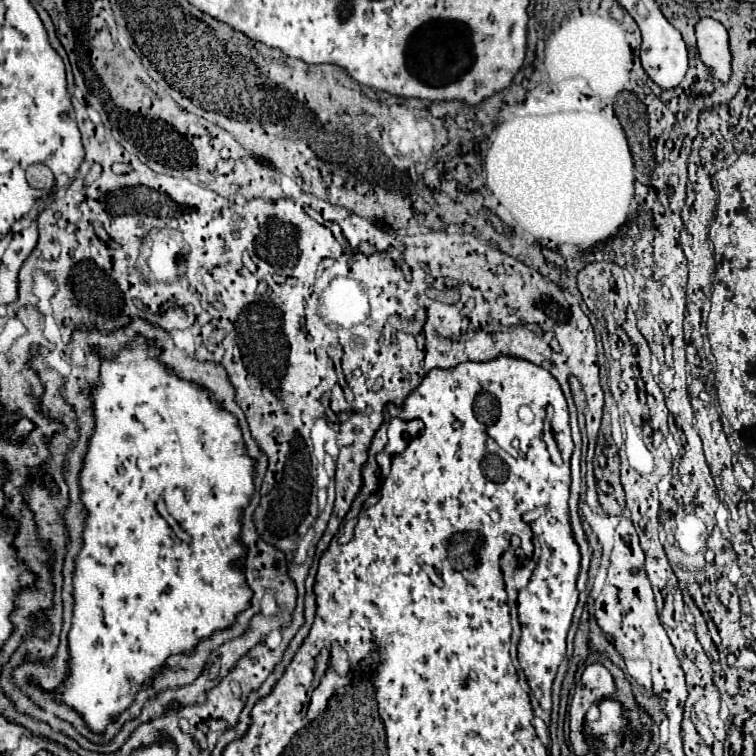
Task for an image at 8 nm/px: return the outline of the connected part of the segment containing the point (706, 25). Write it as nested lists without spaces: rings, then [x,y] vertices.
[[[700,18],[694,28],[702,64],[710,70],[712,78],[726,84],[732,76],[732,52],[728,30],[714,18]]]

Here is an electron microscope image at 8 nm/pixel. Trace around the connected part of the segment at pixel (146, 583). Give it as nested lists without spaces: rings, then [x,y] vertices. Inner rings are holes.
[[[138,338],[128,348],[120,350],[112,360],[104,360],[100,368],[100,386],[94,388],[94,416],[96,416],[96,430],[90,438],[88,454],[84,458],[84,466],[80,472],[80,488],[82,488],[82,502],[88,510],[88,524],[84,530],[84,548],[76,558],[76,572],[74,572],[74,618],[72,618],[72,630],[68,634],[68,648],[70,648],[70,674],[66,676],[64,684],[58,688],[56,698],[70,704],[74,710],[78,710],[88,728],[94,732],[102,732],[112,716],[118,716],[124,708],[128,708],[134,702],[134,696],[140,688],[140,684],[148,678],[152,678],[164,660],[174,652],[190,652],[200,638],[210,636],[214,630],[226,628],[232,624],[234,616],[248,608],[252,592],[246,584],[244,572],[238,568],[232,568],[232,562],[240,562],[244,556],[244,546],[238,542],[240,534],[240,512],[248,504],[252,492],[254,492],[254,462],[246,456],[246,448],[242,442],[242,434],[238,428],[238,422],[232,414],[220,410],[220,406],[210,398],[210,394],[200,388],[198,384],[184,382],[176,378],[174,374],[168,374],[164,366],[158,362],[158,352],[148,350],[146,342]],[[158,498],[164,498],[168,512],[174,516],[174,520],[182,526],[182,530],[192,538],[190,544],[176,540],[176,534],[166,524],[166,520],[158,514],[156,502]]]

